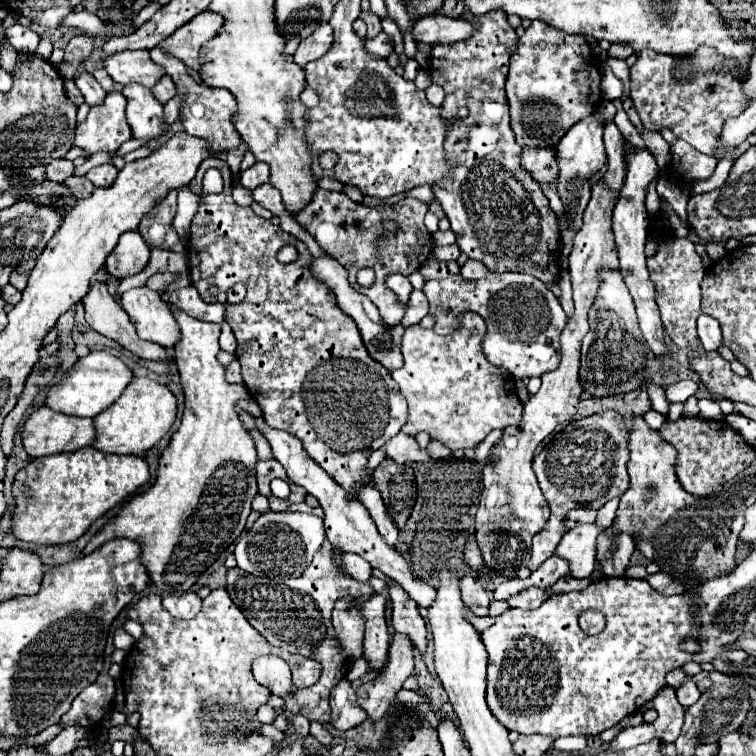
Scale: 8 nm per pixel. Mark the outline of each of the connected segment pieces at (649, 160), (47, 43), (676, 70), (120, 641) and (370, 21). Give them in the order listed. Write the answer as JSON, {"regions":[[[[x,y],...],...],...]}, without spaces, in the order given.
{"regions":[[[[635,149],[629,153],[627,157],[627,179],[625,185],[621,189],[621,197],[615,205],[613,211],[613,233],[615,233],[615,241],[617,241],[617,249],[619,249],[619,261],[621,261],[621,275],[627,283],[627,289],[635,301],[635,309],[637,309],[637,319],[639,319],[639,327],[643,331],[643,337],[647,341],[647,345],[651,347],[655,357],[663,357],[669,355],[669,347],[665,345],[663,339],[663,325],[659,319],[659,311],[657,311],[657,303],[655,303],[655,287],[649,279],[649,271],[645,265],[645,243],[647,243],[647,209],[645,209],[645,193],[647,193],[647,185],[657,177],[659,167],[655,163],[655,157],[651,155],[649,149],[641,151]]],[[[41,37],[41,41],[39,41],[39,47],[37,47],[35,55],[37,55],[39,59],[45,59],[45,61],[49,61],[51,53],[53,53],[53,43],[51,43],[51,39],[47,39],[47,37]]],[[[699,47],[693,55],[667,55],[643,49],[631,67],[629,95],[649,131],[667,127],[697,151],[721,159],[725,153],[721,141],[725,119],[737,117],[747,109],[743,83],[735,71],[735,63],[719,55],[713,47]]],[[[117,629],[117,631],[115,631],[115,647],[117,647],[117,649],[129,651],[129,649],[133,647],[133,643],[135,643],[135,639],[133,639],[129,633],[125,633],[125,629]]],[[[361,13],[361,17],[363,17],[363,21],[365,21],[367,27],[369,27],[367,37],[369,37],[369,39],[371,39],[371,37],[377,37],[377,35],[381,33],[381,21],[379,21],[379,17],[373,15],[373,13]]]]}

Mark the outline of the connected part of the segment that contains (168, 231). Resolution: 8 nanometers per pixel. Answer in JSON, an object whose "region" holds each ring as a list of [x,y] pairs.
{"region":[[[169,191],[169,195],[149,215],[143,217],[139,233],[151,247],[171,249],[175,243],[179,243],[179,235],[173,227],[175,213],[177,213],[177,191]]]}

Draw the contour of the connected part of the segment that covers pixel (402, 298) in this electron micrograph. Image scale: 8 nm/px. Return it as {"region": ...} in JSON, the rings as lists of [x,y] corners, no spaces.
{"region":[[[389,275],[387,277],[387,287],[397,295],[401,305],[407,305],[409,293],[413,291],[413,287],[411,287],[411,283],[409,283],[409,279],[405,275]]]}

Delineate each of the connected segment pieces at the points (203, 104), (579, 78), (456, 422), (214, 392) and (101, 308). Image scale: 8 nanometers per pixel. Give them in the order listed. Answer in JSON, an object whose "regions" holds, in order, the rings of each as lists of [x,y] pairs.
{"regions":[[[[159,47],[151,49],[149,53],[151,53],[151,59],[153,59],[155,63],[159,63],[161,67],[165,67],[167,75],[169,75],[169,77],[173,79],[173,83],[175,83],[177,93],[185,97],[185,99],[181,101],[181,107],[179,107],[179,119],[181,119],[185,131],[187,131],[189,135],[195,135],[195,137],[199,137],[199,139],[205,139],[205,141],[213,147],[215,153],[227,153],[229,149],[237,147],[237,145],[241,143],[241,137],[239,137],[239,133],[237,133],[235,127],[233,127],[233,115],[229,115],[229,113],[235,111],[233,95],[226,89],[215,89],[207,87],[203,83],[197,83],[197,81],[187,73],[187,67],[185,67],[179,59],[165,55]]],[[[533,21],[531,27],[525,29],[525,35],[519,39],[517,51],[511,57],[511,67],[507,77],[507,103],[511,111],[511,129],[517,137],[517,143],[521,147],[533,147],[533,149],[555,147],[575,123],[589,117],[597,109],[601,101],[599,83],[601,75],[597,73],[597,67],[593,63],[593,51],[585,37],[569,35],[541,21]]],[[[465,313],[461,327],[445,337],[421,325],[405,331],[401,339],[405,365],[395,369],[391,377],[409,403],[409,419],[403,425],[407,435],[427,431],[431,439],[439,439],[449,449],[473,449],[493,429],[505,429],[521,421],[523,403],[517,397],[515,381],[507,369],[487,361],[483,353],[485,333],[483,319],[473,313]]],[[[171,307],[179,327],[181,341],[175,345],[175,361],[181,375],[181,387],[185,393],[185,411],[181,427],[173,433],[167,449],[163,451],[157,467],[155,483],[135,495],[85,547],[85,555],[99,549],[109,539],[133,539],[141,545],[141,563],[149,573],[149,579],[157,589],[167,593],[185,593],[189,591],[197,577],[213,565],[223,551],[243,533],[245,521],[251,513],[251,501],[257,495],[255,481],[255,443],[251,435],[241,425],[235,413],[235,401],[247,399],[249,391],[243,385],[229,385],[225,381],[225,367],[217,361],[219,333],[221,325],[205,323],[191,319],[187,313]]],[[[93,283],[93,287],[89,289],[89,293],[83,297],[83,307],[85,307],[85,319],[87,323],[101,335],[117,341],[123,349],[131,351],[133,355],[141,357],[141,359],[149,359],[149,361],[169,361],[169,351],[165,351],[163,347],[159,347],[157,343],[151,343],[151,341],[143,341],[137,333],[135,333],[135,327],[131,323],[131,319],[125,315],[123,307],[117,305],[117,301],[109,295],[107,291],[107,285],[105,283]]]]}

